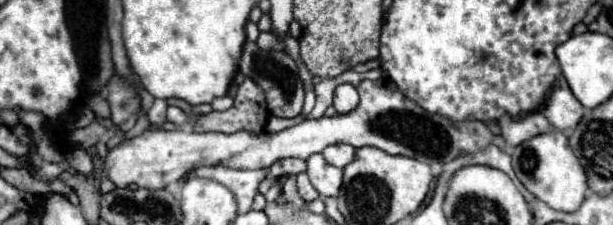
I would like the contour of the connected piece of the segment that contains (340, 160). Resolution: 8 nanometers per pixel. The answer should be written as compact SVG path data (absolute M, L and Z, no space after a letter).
M334 144L334 146L324 148L322 156L326 158L328 164L332 164L336 168L344 168L354 158L354 152L356 152L356 148L350 144Z

